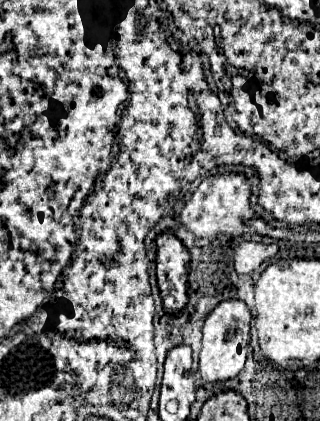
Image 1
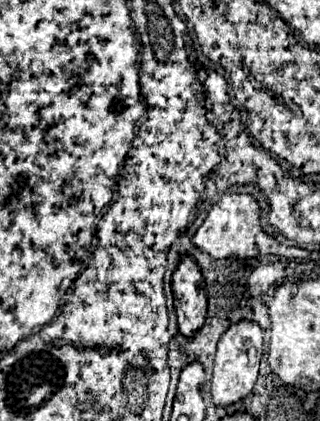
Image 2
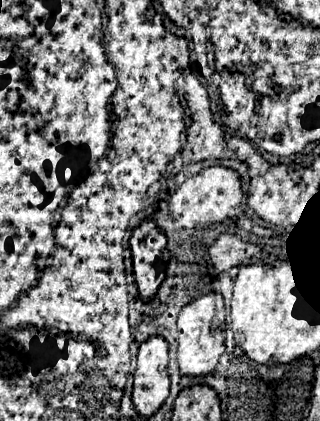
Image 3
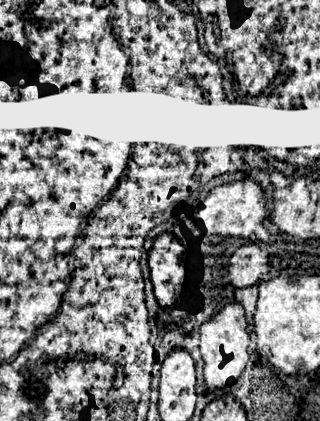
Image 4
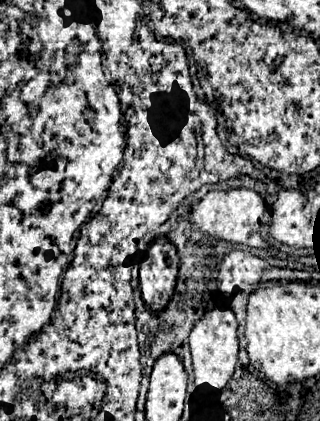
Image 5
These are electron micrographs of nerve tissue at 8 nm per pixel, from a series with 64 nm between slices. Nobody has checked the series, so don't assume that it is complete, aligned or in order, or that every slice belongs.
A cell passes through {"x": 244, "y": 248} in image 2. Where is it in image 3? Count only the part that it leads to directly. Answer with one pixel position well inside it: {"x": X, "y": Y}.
{"x": 216, "y": 194}

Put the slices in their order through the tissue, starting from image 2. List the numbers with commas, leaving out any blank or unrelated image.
2, 1, 3, 4, 5

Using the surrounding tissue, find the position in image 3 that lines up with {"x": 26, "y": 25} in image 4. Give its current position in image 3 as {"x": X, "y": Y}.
{"x": 17, "y": 27}

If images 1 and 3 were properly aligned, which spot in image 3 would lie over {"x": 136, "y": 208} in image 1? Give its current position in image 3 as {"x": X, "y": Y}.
{"x": 119, "y": 203}

